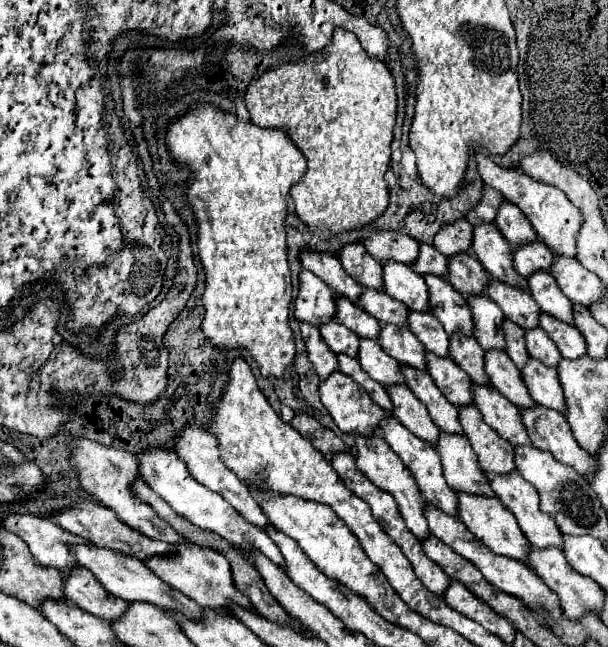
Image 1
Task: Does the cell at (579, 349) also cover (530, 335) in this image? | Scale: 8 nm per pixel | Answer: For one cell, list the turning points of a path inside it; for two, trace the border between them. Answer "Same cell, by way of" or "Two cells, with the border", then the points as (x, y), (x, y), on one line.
Two cells, with the border (539, 325), (541, 328), (543, 328), (545, 332), (547, 332), (549, 338), (556, 344), (556, 347), (559, 349), (560, 355), (562, 357)

